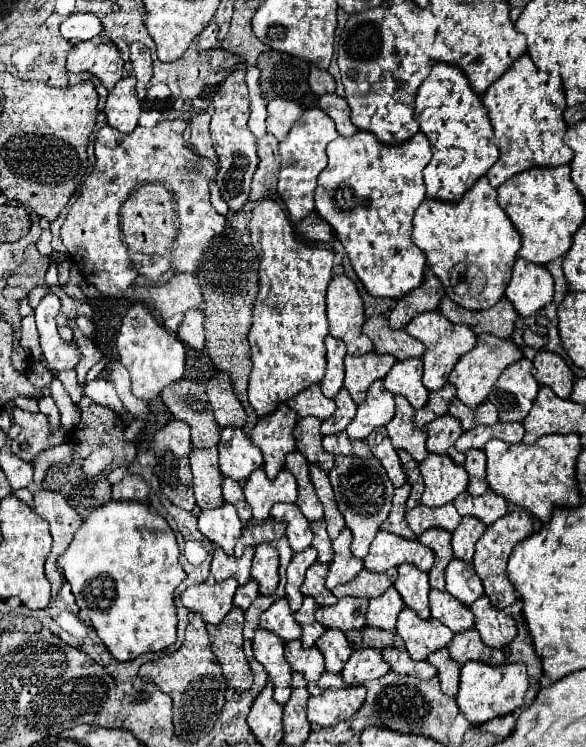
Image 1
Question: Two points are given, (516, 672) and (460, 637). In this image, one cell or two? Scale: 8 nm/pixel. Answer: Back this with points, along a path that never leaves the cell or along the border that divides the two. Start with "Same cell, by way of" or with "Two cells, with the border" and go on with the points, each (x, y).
Two cells, with the border (462, 665), (465, 664), (465, 662), (468, 662), (469, 660), (488, 662), (490, 665), (501, 665), (504, 664), (506, 661)

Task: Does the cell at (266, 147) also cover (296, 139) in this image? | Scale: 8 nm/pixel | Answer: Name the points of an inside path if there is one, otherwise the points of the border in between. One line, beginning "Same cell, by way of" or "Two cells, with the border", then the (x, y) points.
Two cells, with the border (277, 196), (278, 177), (281, 163), (281, 153), (279, 152), (280, 143)

